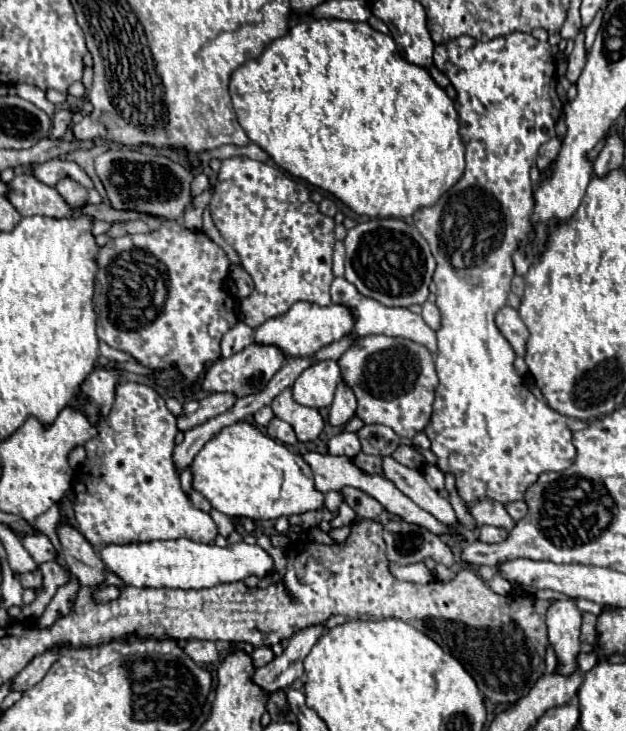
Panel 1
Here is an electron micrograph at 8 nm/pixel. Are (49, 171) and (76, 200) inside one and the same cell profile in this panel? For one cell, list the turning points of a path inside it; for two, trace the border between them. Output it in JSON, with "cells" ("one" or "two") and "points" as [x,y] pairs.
{"cells":"two","points":[[56,187],[59,181],[71,178],[89,190]]}

